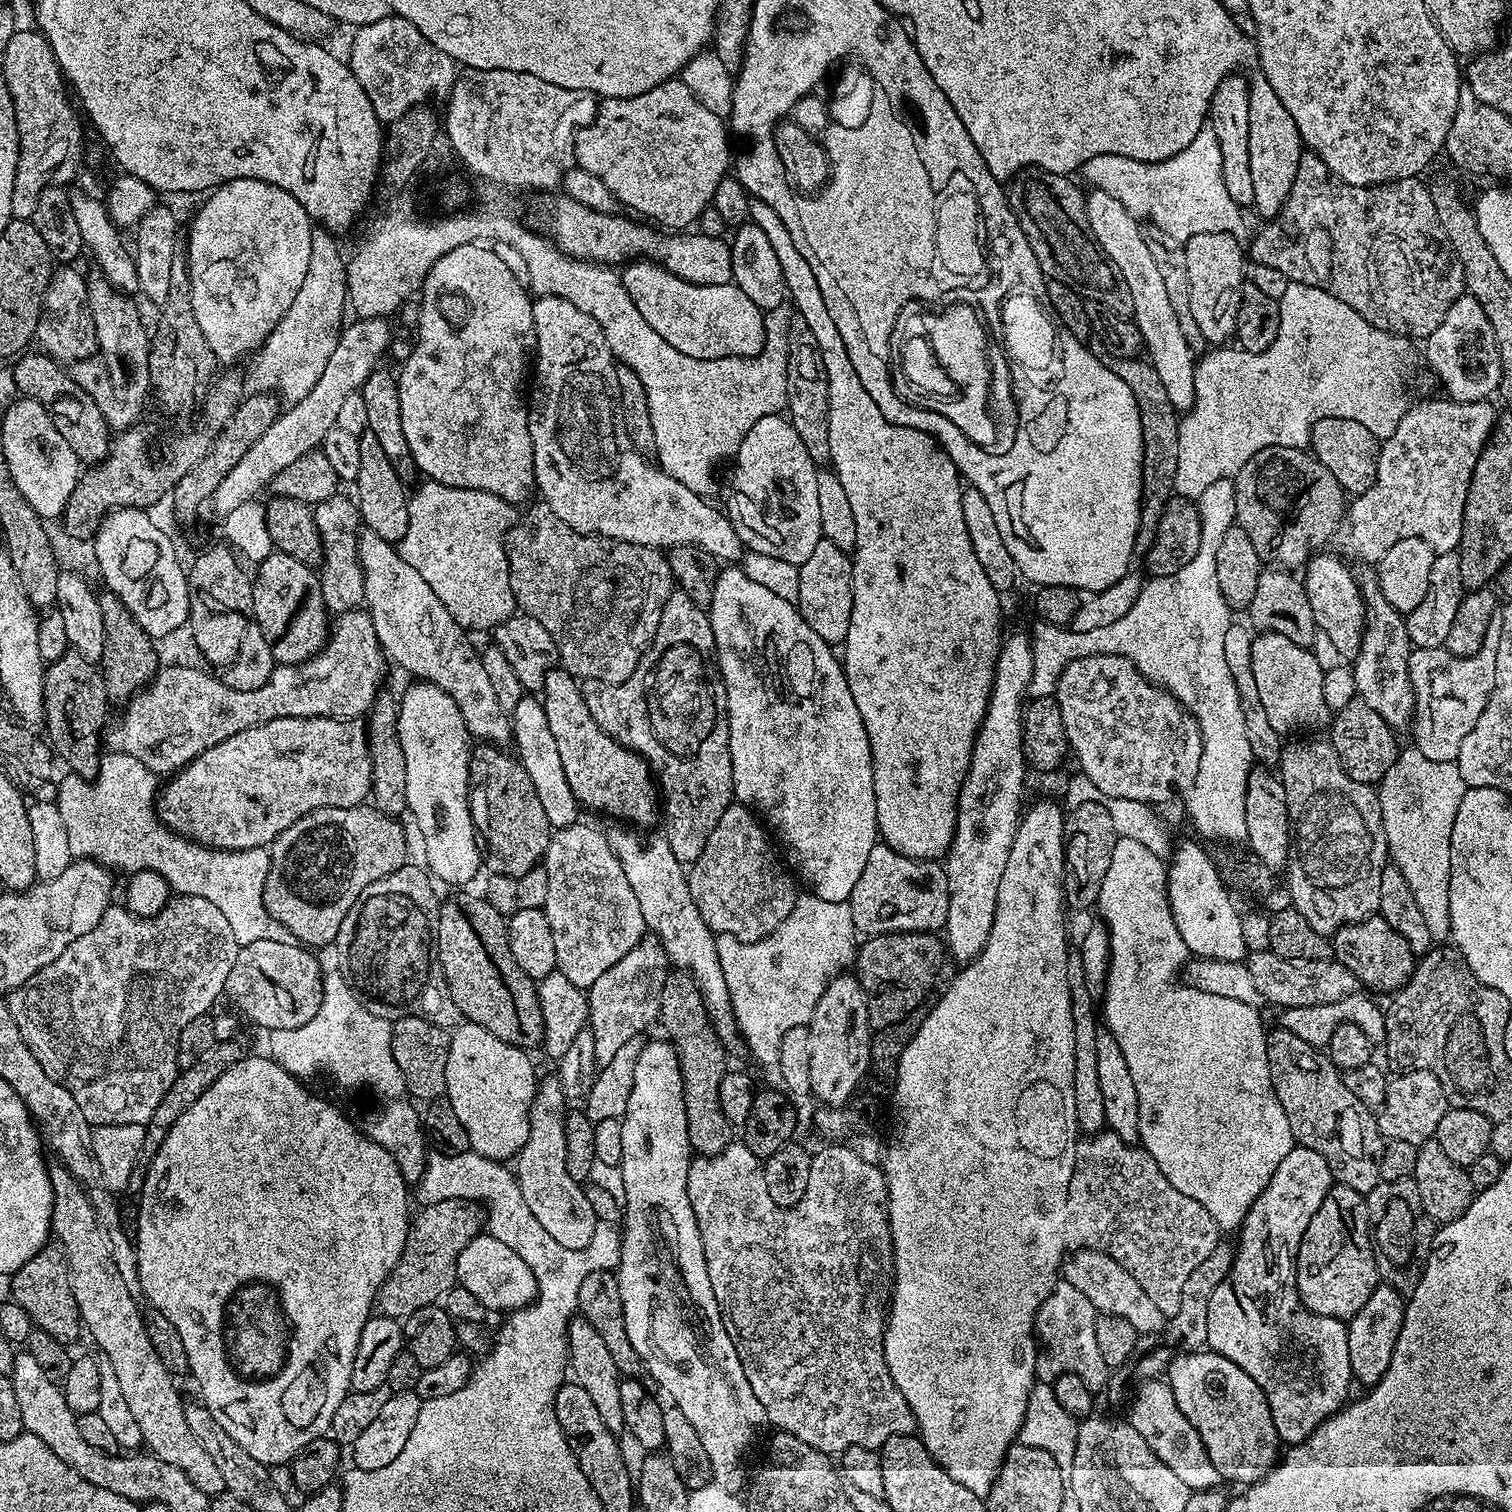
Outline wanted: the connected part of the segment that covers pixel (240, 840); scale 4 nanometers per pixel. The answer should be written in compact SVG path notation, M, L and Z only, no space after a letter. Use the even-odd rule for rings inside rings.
M280 718L218 742L188 761L172 778L159 793L158 820L177 837L185 837L210 849L238 852L244 848L268 848L279 832L316 808L363 805L372 790L372 758L365 725L355 719Z

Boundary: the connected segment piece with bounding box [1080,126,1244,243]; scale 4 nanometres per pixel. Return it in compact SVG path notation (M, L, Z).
M1210 126L1200 129L1198 134L1184 150L1158 163L1138 162L1137 159L1126 158L1122 155L1095 155L1088 159L1080 171L1082 177L1093 189L1100 189L1111 194L1131 212L1132 216L1141 221L1147 220L1165 236L1176 243L1184 243L1196 234L1228 233L1236 239L1243 239L1244 218L1240 214L1241 207L1229 197L1226 184L1222 182L1222 156L1218 140Z

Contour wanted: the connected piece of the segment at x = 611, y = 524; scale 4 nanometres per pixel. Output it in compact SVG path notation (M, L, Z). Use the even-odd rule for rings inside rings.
M537 295L532 301L532 313L534 314L534 326L536 327L536 351L534 353L534 380L536 385L530 388L530 403L528 404L528 429L530 430L530 442L532 443L532 453L534 454L534 474L536 475L536 488L544 495L543 503L554 515L566 526L570 526L576 532L591 534L593 536L605 536L611 540L621 540L627 544L637 544L647 548L658 548L661 550L671 550L673 548L699 548L701 550L710 549L713 556L724 562L736 562L745 555L744 543L738 538L731 520L723 511L715 512L708 505L709 501L700 496L694 490L686 490L682 482L678 482L670 474L666 474L663 468L655 463L647 464L645 453L639 452L632 447L632 439L626 434L626 426L622 422L620 413L620 387L616 377L617 365L614 357L598 322L590 318L574 302L566 302L566 298L557 296Z

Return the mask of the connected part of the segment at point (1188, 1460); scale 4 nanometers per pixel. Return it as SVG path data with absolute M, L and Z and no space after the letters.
M1145 1379L1143 1383L1136 1388L1135 1393L1130 1401L1132 1407L1132 1416L1130 1422L1138 1434L1154 1450L1154 1454L1170 1470L1174 1470L1174 1475L1182 1482L1186 1482L1188 1489L1194 1492L1201 1492L1207 1488L1215 1488L1221 1483L1222 1478L1218 1470L1214 1470L1214 1462L1210 1462L1210 1454L1206 1454L1206 1448L1202 1446L1200 1435L1194 1426L1178 1410L1178 1402L1174 1398L1172 1388L1163 1379L1150 1380Z

